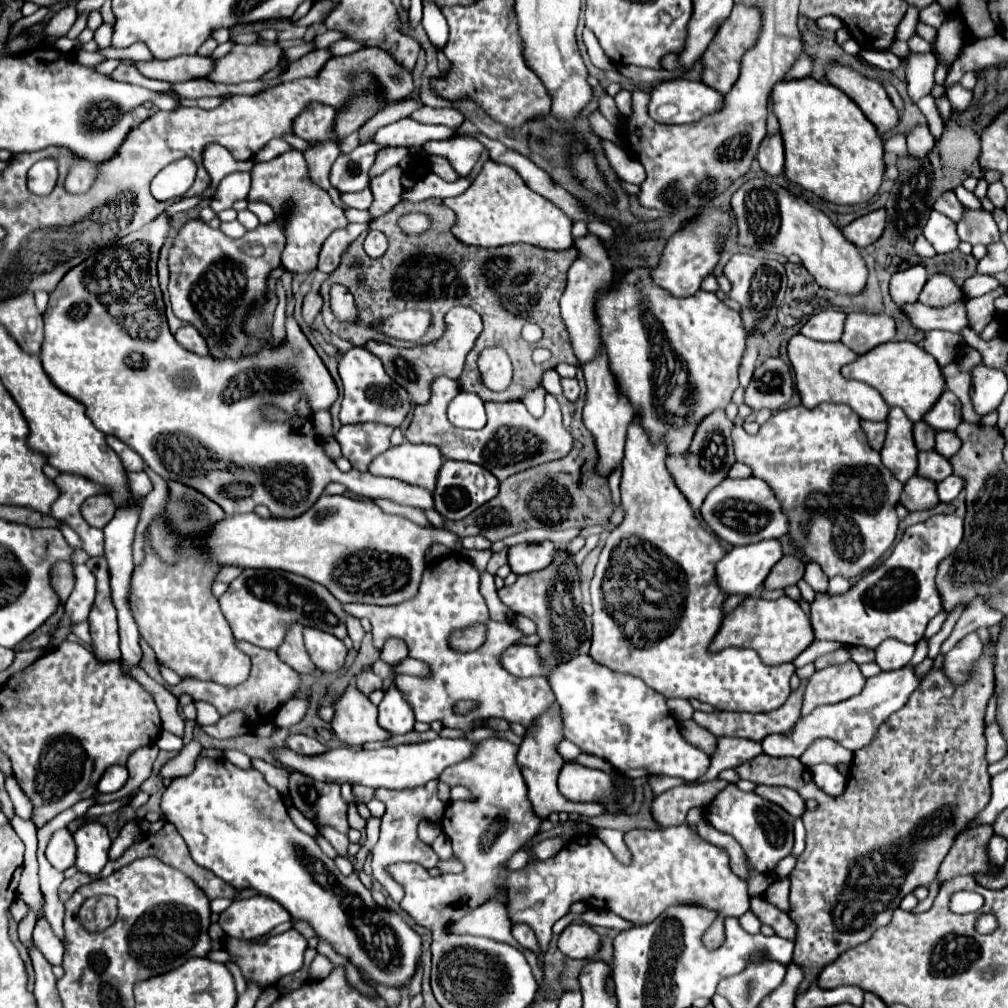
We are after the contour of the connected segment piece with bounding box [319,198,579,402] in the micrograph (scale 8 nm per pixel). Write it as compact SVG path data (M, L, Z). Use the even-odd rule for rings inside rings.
M427 200L427 202L401 202L385 216L379 216L371 222L373 230L379 230L387 236L389 248L381 258L369 258L363 250L363 240L367 232L363 232L341 256L341 264L333 270L327 280L321 284L321 298L323 298L323 322L325 326L349 340L355 346L363 346L369 340L369 306L377 306L373 314L377 318L387 318L395 312L401 312L401 298L405 306L425 310L431 314L431 324L425 336L417 344L427 344L437 340L443 334L443 316L457 304L467 304L483 320L483 334L475 342L473 350L467 356L467 364L463 374L459 376L457 384L463 392L477 394L483 402L505 402L505 400L519 400L525 390L537 388L543 370L555 368L557 362L571 362L575 364L575 354L571 354L571 344L567 338L567 330L563 330L563 320L559 318L559 298L565 290L567 270L575 262L579 250L575 246L567 250L543 250L529 244L511 244L501 248L479 248L459 242L451 234L451 212L441 200ZM405 212L427 212L431 214L433 226L427 234L417 238L407 238L399 234L397 220ZM353 260L359 260L359 268L351 268ZM331 284L345 284L349 292L355 296L359 308L359 322L357 324L343 324L339 322L329 310L329 288ZM525 322L539 324L543 328L543 338L535 344L521 338L521 328ZM499 346L503 348L513 364L513 380L511 386L503 392L493 392L481 382L481 374L477 370L477 358L481 350ZM535 348L551 350L551 360L545 364L533 364L531 352Z

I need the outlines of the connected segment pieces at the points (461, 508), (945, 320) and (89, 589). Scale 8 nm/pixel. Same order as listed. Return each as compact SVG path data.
M445 460L437 476L437 488L433 492L435 510L447 520L461 520L473 510L477 510L483 502L489 502L497 494L497 490L499 490L499 480L487 468L471 462Z
M965 296L943 308L929 308L917 302L915 306L911 306L911 314L907 316L913 320L913 326L917 326L923 332L931 332L931 330L959 332L959 330L971 328L971 322L967 318L967 298Z
M73 566L75 576L75 588L69 596L69 602L65 606L67 614L63 617L63 624L55 632L55 647L60 646L61 640L65 640L71 633L72 622L87 620L91 604L95 600L95 576L87 566Z

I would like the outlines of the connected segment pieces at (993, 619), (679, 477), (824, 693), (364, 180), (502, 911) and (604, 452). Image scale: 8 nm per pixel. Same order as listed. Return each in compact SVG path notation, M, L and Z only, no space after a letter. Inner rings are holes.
M977 596L971 600L971 604L967 606L967 610L961 614L959 622L955 624L951 636L943 642L941 652L947 654L963 636L967 636L969 632L975 632L977 628L989 628L993 624L999 624L1003 620L1003 614L995 608L989 606L989 600L985 596Z
M719 410L719 412L711 414L711 418L703 420L703 426L699 426L687 454L667 458L667 470L671 472L677 488L681 490L681 494L687 498L687 502L691 504L691 508L695 512L703 504L707 492L725 480L727 470L735 462L733 444L731 444L731 426L733 424L727 420L725 412Z
M855 662L817 670L805 690L801 714L809 714L819 704L837 704L863 690L863 674Z
M367 142L367 144L361 144L359 150L355 148L353 152L341 154L335 160L335 164L331 166L331 176L329 176L333 184L329 194L331 198L335 198L335 204L345 208L343 202L339 202L339 192L359 192L369 186L371 182L369 168L373 166L377 150L379 150L377 144Z
M501 894L491 897L485 904L461 918L455 924L455 930L511 944L519 948L527 958L527 949L522 947L511 933L511 922L507 922L506 902L507 898Z
M601 350L601 356L595 362L589 362L583 366L585 374L585 384L587 384L587 400L583 408L583 424L591 432L595 448L597 448L597 464L595 464L595 474L597 476L609 476L623 460L623 448L625 448L625 438L627 438L627 426L633 420L633 406L617 392L615 378L609 370L605 352Z

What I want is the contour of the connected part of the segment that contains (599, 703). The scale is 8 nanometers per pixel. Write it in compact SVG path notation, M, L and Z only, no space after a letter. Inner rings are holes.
M509 646L501 656L501 664L515 676L547 676L563 710L563 736L575 742L581 752L607 760L615 772L631 778L663 774L687 782L695 782L707 772L709 756L681 736L679 724L667 710L665 698L651 690L641 678L615 674L613 670L595 664L585 654L575 656L571 662L563 662L549 672L541 666L533 646Z

